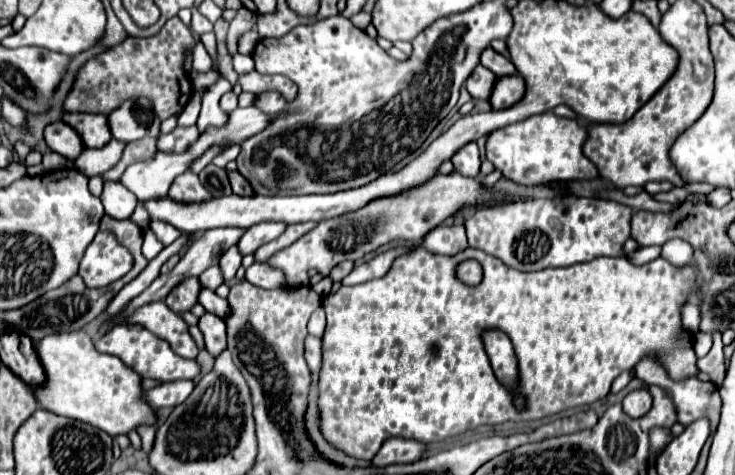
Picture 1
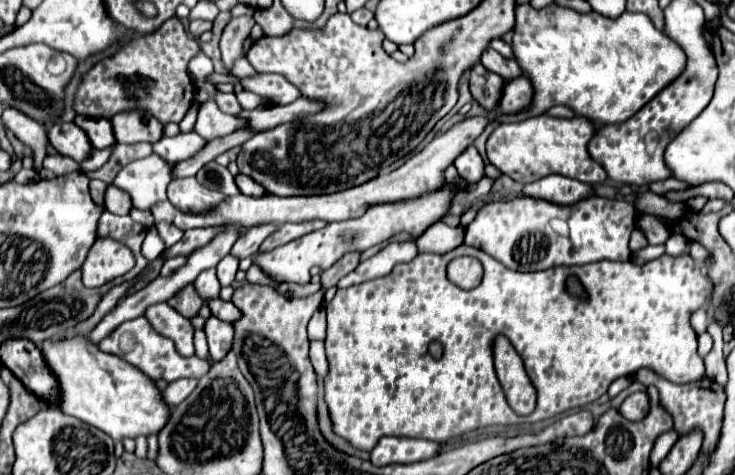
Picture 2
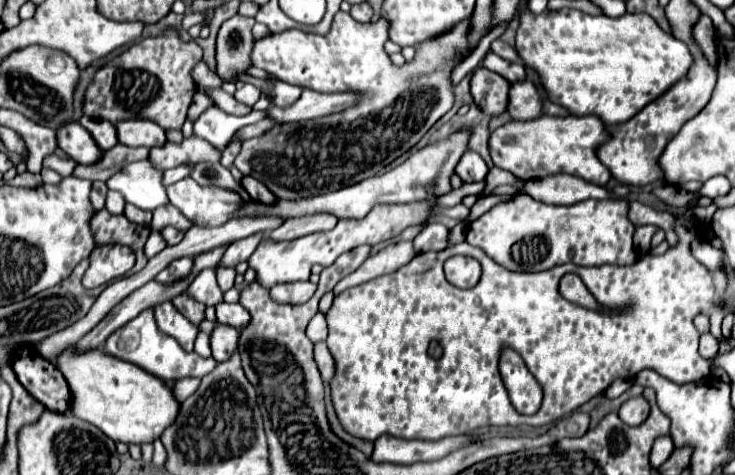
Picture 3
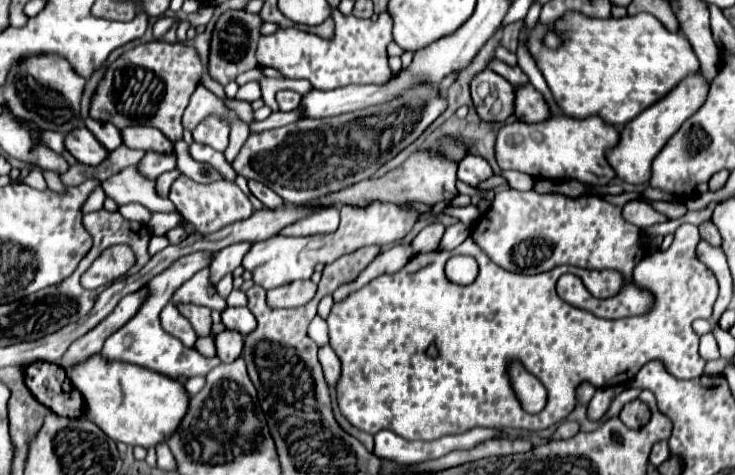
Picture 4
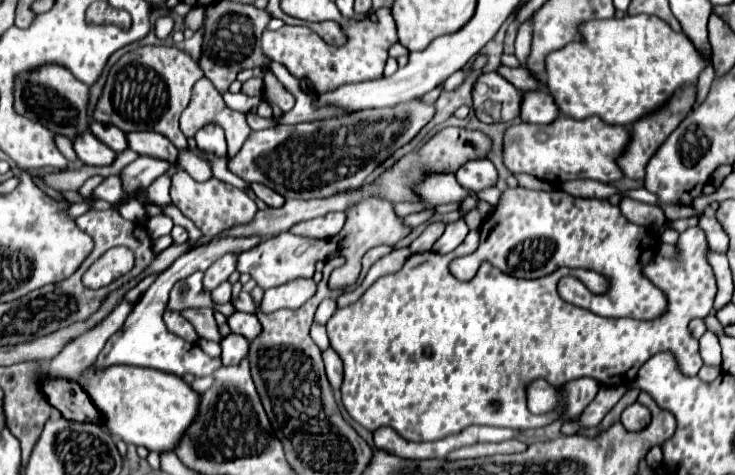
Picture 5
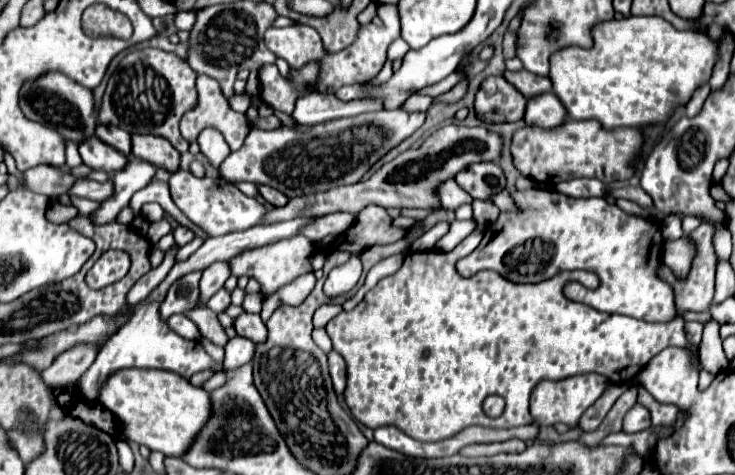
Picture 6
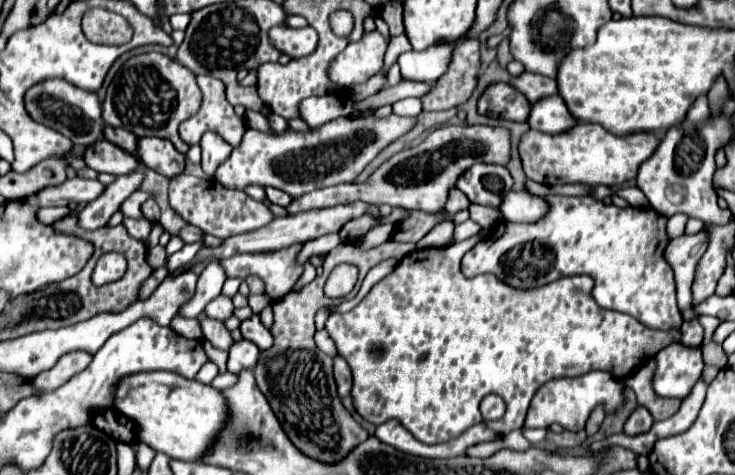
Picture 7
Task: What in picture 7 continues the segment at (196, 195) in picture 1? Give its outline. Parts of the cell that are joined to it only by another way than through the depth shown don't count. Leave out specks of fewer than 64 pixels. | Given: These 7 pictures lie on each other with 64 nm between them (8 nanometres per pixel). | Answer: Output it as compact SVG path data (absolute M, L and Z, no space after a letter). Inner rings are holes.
M180 174L170 180L170 192L168 192L170 208L180 214L188 224L202 228L206 234L228 238L238 236L244 232L254 232L256 228L264 228L274 220L274 214L264 202L252 200L242 190L228 190L212 178L192 178L186 182L186 174Z

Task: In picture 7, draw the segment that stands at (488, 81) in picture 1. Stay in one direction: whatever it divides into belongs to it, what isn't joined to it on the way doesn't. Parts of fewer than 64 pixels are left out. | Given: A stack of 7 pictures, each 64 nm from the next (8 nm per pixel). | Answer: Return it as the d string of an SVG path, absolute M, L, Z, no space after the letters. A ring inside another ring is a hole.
M494 84L490 86L480 102L478 102L478 112L488 114L488 116L502 116L506 120L514 122L526 122L528 112L530 112L530 102L522 92L512 88L510 84Z

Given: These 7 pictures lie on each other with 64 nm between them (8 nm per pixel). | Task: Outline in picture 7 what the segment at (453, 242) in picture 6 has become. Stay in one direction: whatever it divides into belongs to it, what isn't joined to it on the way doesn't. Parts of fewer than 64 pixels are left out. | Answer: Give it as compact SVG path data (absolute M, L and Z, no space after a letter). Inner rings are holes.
M466 220L464 224L458 224L458 226L456 226L454 240L456 240L456 242L462 242L462 240L468 240L468 238L472 238L472 236L486 238L488 234L490 234L490 230L482 230L480 226L476 226L476 222L472 222L472 220Z

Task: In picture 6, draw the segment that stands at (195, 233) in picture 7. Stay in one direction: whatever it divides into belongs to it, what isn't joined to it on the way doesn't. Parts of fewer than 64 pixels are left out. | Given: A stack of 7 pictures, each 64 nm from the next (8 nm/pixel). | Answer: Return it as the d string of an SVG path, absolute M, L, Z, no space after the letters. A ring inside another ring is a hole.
M178 226L172 234L174 234L174 240L176 240L178 246L184 246L194 238L194 232L190 228L186 228L186 226Z

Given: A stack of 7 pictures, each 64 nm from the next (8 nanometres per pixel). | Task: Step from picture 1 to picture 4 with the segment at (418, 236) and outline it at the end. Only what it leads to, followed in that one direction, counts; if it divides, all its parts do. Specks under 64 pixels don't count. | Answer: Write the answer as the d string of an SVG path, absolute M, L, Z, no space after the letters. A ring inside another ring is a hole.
M350 204L342 208L342 222L334 234L324 236L306 236L306 238L290 238L290 236L272 236L262 242L254 242L244 256L244 270L252 272L254 284L270 290L282 284L290 284L294 280L308 280L314 274L316 264L330 264L342 254L354 252L362 246L384 246L402 240L414 226L418 214L398 208L396 204L368 204L368 208L352 208Z

